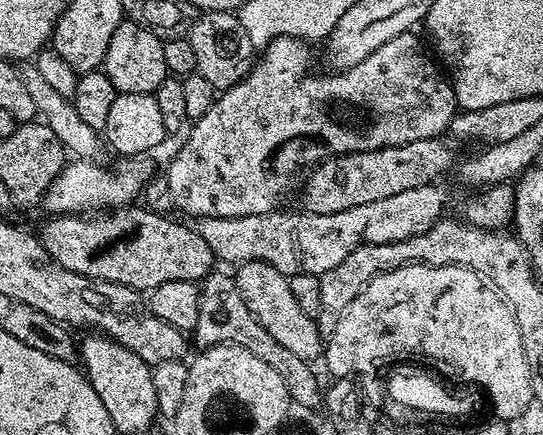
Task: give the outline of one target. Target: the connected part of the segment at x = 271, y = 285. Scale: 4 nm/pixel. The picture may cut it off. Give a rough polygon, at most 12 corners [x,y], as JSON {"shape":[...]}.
{"shape":[[263,261],[232,276],[248,311],[288,351],[323,356],[324,337],[304,315],[290,278]]}

